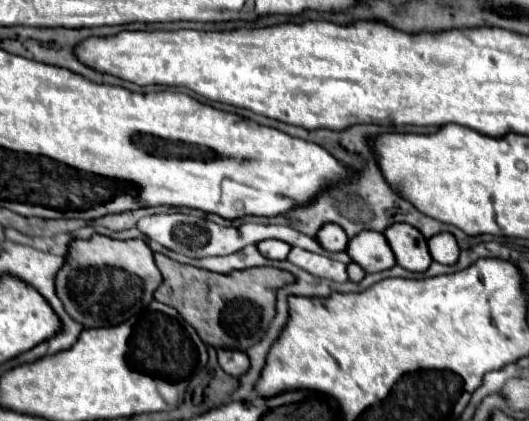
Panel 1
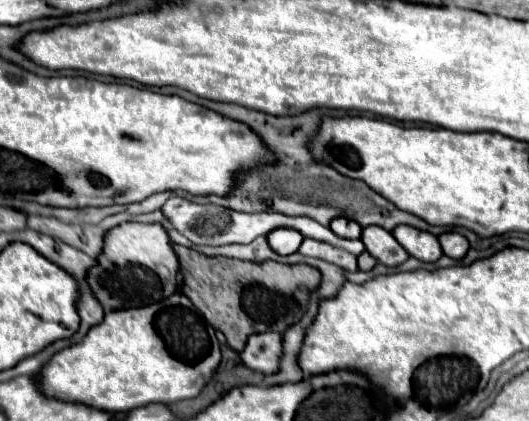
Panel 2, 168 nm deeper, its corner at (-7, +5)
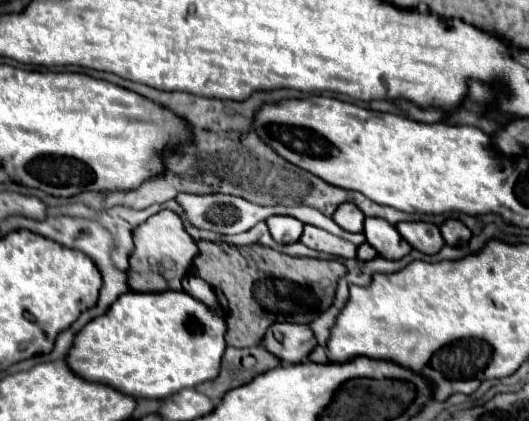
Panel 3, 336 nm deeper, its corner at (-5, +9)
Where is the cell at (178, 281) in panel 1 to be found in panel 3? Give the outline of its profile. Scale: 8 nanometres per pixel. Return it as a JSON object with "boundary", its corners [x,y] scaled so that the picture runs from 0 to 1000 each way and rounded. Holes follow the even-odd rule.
{"boundary":[[[372,570],[376,603],[365,613],[365,651],[395,670],[406,698],[425,698],[425,765],[429,822],[471,822],[471,755],[474,755],[474,822],[486,822],[501,784],[516,765],[592,765],[603,741],[618,736],[629,717],[637,665],[652,651],[652,632],[637,618],[599,613],[550,613],[512,589],[437,584],[425,575]],[[459,599],[459,637],[456,637]],[[459,641],[459,651],[456,651]]]}

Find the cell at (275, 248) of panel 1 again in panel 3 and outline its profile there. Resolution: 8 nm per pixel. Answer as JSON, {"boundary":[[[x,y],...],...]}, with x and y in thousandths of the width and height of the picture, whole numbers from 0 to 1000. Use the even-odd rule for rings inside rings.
{"boundary":[[[512,513],[505,523],[505,537],[509,537],[512,561],[527,580],[565,575],[569,551],[573,551],[573,527],[565,527],[561,518],[550,518],[550,513]]]}

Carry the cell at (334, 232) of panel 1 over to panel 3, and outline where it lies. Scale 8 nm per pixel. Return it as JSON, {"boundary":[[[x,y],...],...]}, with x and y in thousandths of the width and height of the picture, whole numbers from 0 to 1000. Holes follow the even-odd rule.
{"boundary":[[[645,485],[637,494],[637,504],[629,508],[629,523],[637,523],[637,532],[645,542],[652,542],[656,551],[682,551],[686,546],[686,504],[671,489],[671,485]]]}

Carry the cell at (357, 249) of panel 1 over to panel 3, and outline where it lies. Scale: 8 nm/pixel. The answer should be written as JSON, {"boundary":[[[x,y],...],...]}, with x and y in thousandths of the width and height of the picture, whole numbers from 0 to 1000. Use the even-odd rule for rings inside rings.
{"boundary":[[[694,518],[690,523],[690,565],[694,575],[716,599],[716,608],[735,613],[735,618],[754,618],[762,613],[777,584],[754,561],[747,537],[720,518]]]}

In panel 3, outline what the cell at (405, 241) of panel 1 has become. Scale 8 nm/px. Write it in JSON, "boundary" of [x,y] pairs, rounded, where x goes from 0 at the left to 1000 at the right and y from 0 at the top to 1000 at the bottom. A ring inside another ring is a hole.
{"boundary":[[[758,527],[747,537],[750,551],[792,599],[800,603],[826,603],[837,589],[834,551],[822,532],[807,527]]]}

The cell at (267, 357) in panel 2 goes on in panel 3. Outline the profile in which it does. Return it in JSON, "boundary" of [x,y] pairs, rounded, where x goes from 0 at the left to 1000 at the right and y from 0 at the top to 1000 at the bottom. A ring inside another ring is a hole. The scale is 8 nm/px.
{"boundary":[[[516,770],[490,812],[516,846],[531,846],[531,865],[565,865],[595,827],[595,803],[584,774],[573,770]]]}

